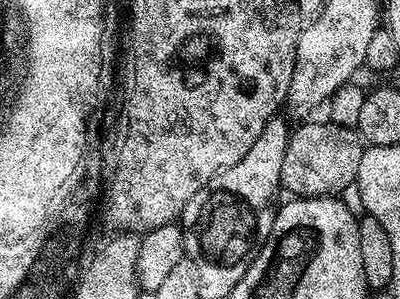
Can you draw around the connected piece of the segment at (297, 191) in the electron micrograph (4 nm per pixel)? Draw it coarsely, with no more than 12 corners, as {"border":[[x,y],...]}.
{"border":[[303,121],[281,161],[282,190],[335,197],[358,180],[350,127]]}

